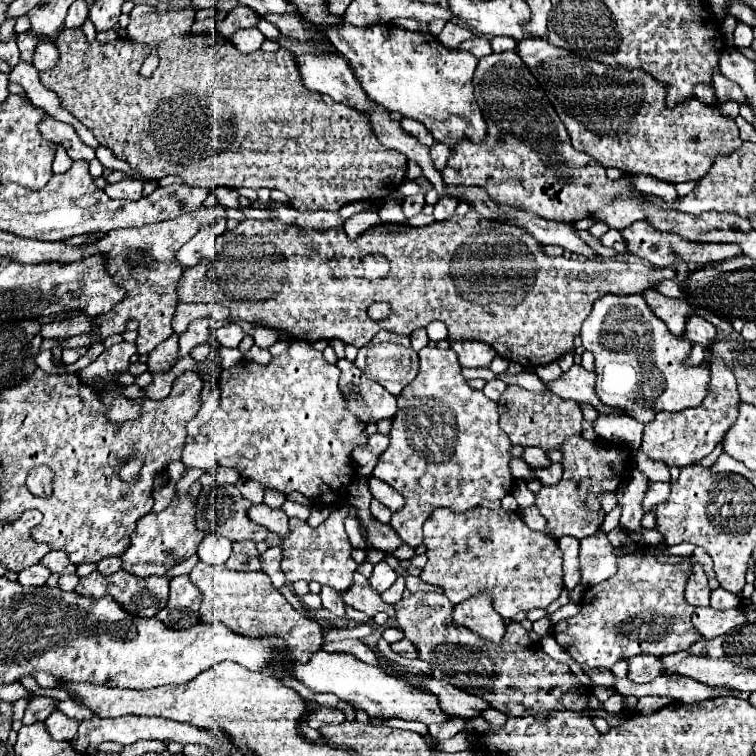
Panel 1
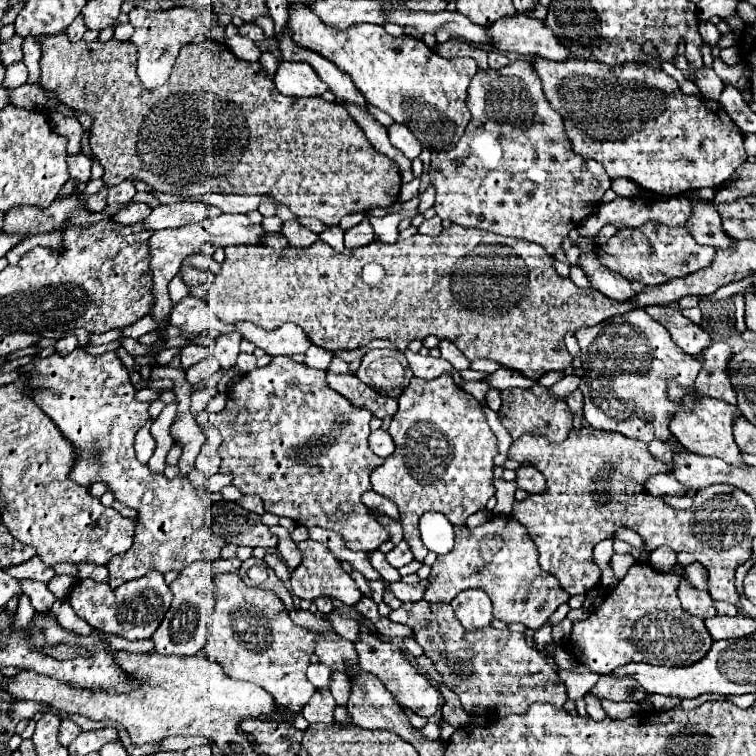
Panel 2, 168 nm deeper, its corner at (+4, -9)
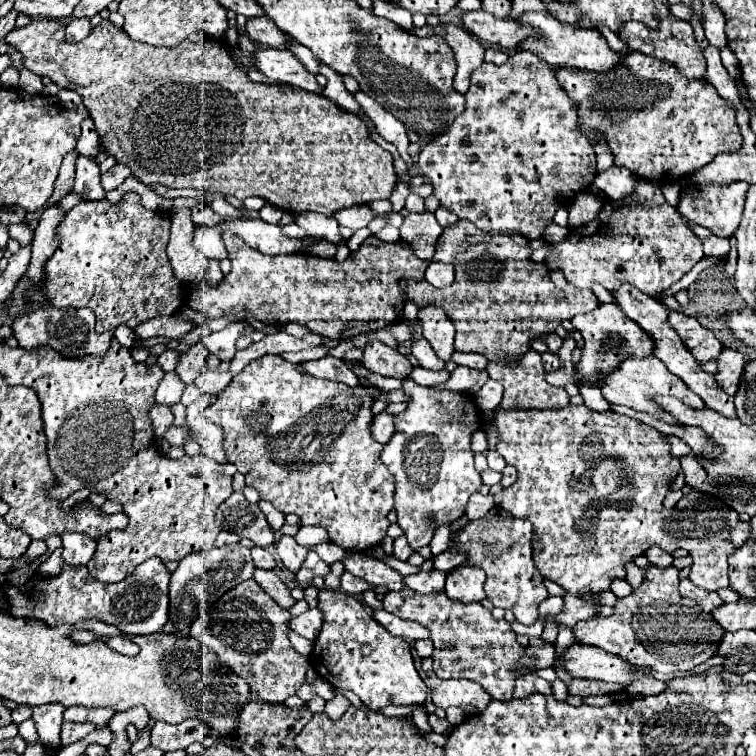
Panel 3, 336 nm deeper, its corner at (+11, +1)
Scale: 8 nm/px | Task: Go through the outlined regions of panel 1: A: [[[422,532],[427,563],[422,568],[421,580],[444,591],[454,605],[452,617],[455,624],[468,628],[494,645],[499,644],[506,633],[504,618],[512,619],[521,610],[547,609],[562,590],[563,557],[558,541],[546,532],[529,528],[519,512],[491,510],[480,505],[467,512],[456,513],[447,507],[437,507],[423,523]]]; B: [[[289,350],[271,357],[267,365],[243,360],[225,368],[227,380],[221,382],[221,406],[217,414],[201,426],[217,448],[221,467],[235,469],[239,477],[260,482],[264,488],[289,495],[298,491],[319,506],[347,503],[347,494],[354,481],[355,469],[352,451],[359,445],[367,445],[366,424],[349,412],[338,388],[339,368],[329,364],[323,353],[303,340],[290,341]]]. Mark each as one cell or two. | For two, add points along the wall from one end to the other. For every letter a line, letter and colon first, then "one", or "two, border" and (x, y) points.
A: two, border (454, 605), (467, 597), (484, 592), (490, 598), (495, 611), (503, 619)
B: one

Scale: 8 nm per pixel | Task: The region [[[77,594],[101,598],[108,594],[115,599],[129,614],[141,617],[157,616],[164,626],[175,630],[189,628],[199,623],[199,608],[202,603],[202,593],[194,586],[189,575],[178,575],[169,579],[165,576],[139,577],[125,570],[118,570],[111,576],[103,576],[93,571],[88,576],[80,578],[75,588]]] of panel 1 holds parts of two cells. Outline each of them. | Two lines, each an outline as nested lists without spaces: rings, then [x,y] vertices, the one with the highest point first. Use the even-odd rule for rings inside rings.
[[[122,569],[115,572],[115,574],[111,574],[111,576],[103,576],[100,572],[93,571],[88,576],[80,578],[79,585],[75,588],[74,592],[93,598],[101,598],[105,594],[108,594],[129,614],[151,617],[157,615],[159,609],[167,606],[169,591],[170,579],[167,575],[139,577],[129,574],[129,572],[125,572]]]
[[[178,575],[170,579],[167,606],[159,609],[157,618],[164,626],[175,630],[189,628],[199,623],[199,608],[202,593],[194,586],[189,575]]]

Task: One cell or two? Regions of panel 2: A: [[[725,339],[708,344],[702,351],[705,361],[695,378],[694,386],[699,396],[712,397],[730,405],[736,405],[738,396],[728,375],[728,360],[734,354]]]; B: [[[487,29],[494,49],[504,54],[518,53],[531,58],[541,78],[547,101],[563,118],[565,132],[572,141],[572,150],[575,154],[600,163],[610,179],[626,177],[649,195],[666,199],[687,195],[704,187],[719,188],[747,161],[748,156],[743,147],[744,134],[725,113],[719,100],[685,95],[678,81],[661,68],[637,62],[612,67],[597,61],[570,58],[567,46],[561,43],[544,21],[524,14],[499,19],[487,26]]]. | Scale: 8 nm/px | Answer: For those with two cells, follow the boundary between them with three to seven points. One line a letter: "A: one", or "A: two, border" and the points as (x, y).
A: one
B: two, border (530, 57), (535, 55), (555, 61), (563, 61), (569, 58)

